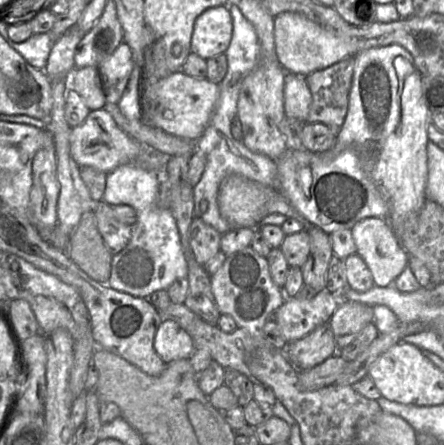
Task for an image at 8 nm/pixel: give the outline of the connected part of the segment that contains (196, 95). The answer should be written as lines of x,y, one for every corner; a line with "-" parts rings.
182,71
171,72
169,75
167,75
164,78
161,78
157,83
155,83
153,85
151,85
150,81
142,81
142,79
141,79
141,120
159,128
159,129
162,129
165,132
170,133
172,135
196,142
203,134
205,128
207,127
207,125
211,119
211,116
215,110
216,103
219,98
219,93
220,93
220,90
219,90
218,84
215,84
215,83
209,81
207,78
198,79
198,78
195,78
192,76
188,76
187,74
185,74

